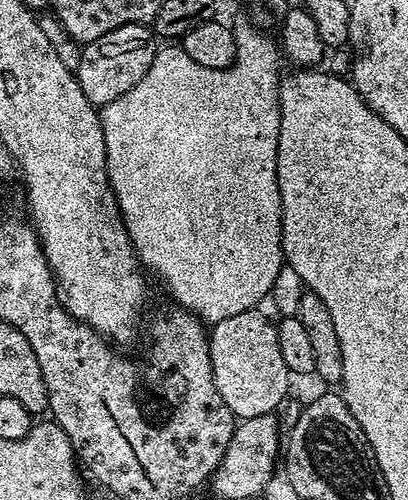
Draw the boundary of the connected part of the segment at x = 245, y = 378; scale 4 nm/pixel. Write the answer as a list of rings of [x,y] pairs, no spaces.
[[[260,309],[239,312],[239,316],[212,323],[208,331],[215,388],[237,420],[273,414],[289,394],[291,375],[279,353],[276,325],[261,313]]]

